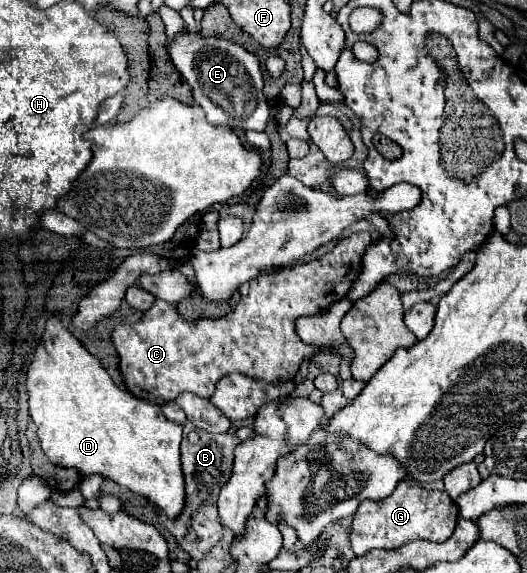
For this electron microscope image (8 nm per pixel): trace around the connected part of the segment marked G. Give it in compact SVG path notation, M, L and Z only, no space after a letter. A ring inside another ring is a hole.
M404 478L396 490L382 500L364 500L352 520L350 546L356 556L368 554L374 548L394 550L412 540L446 542L458 522L458 506L448 492L432 492L422 488L418 482Z

